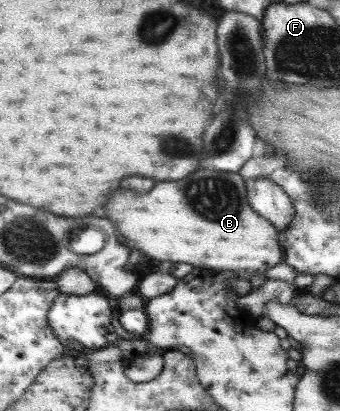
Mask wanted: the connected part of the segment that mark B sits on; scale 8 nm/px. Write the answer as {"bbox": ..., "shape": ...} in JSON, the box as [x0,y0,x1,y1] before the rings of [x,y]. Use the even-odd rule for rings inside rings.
{"bbox":[104,167,283,277],"shape":[[[198,167],[193,173],[176,181],[158,181],[144,195],[116,189],[110,193],[104,209],[106,219],[110,219],[116,233],[124,236],[126,247],[130,251],[137,249],[157,262],[188,263],[193,268],[232,271],[237,277],[248,277],[252,273],[265,272],[283,261],[283,249],[278,243],[276,229],[250,208],[246,200],[245,182],[238,173]]]}

